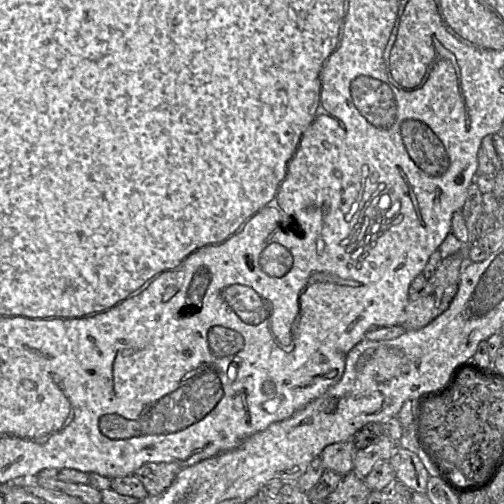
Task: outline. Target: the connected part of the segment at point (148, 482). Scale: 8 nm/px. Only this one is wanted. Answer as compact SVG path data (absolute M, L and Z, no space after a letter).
M150 462L141 466L135 474L149 495L158 495L167 490L182 470L180 465L168 462Z

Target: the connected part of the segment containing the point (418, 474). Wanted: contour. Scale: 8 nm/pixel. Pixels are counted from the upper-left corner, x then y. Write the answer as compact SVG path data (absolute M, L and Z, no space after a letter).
M397 447L389 462L397 481L406 485L413 493L426 493L430 475L416 453Z

